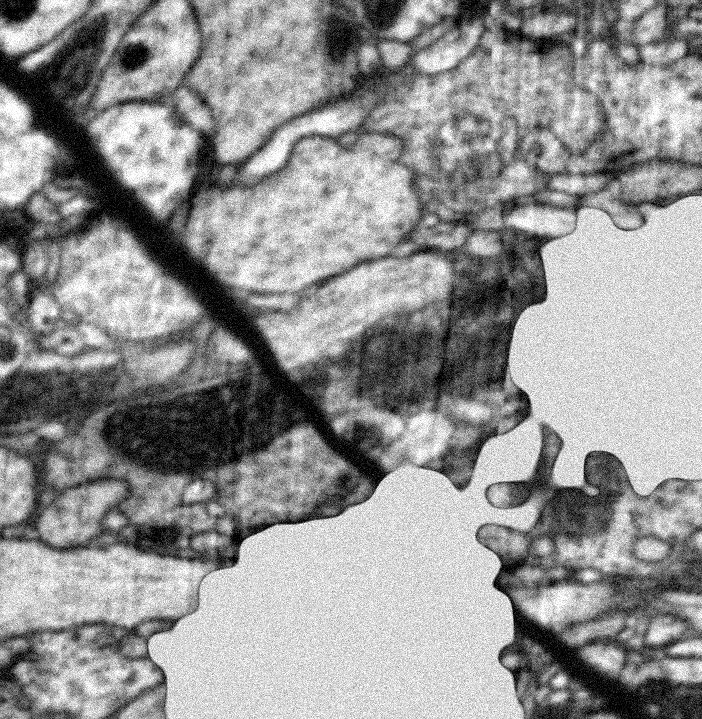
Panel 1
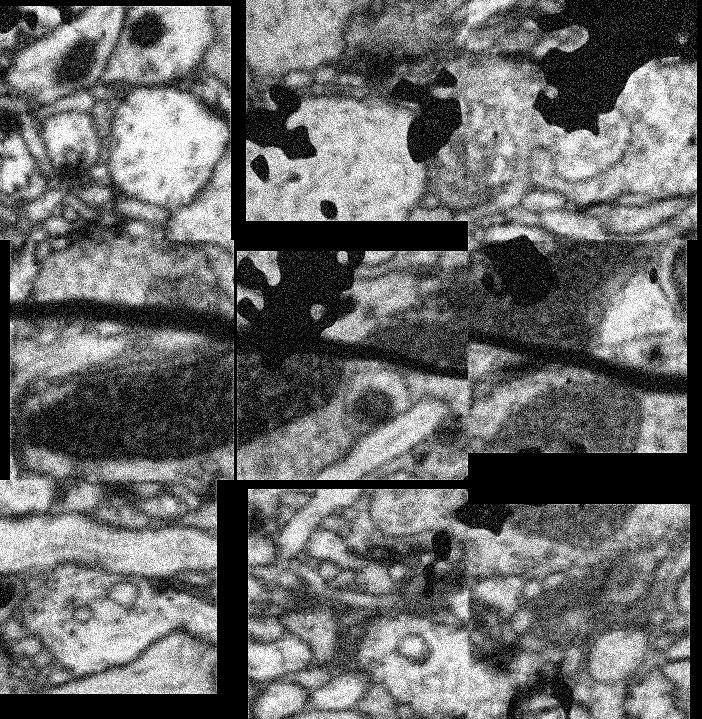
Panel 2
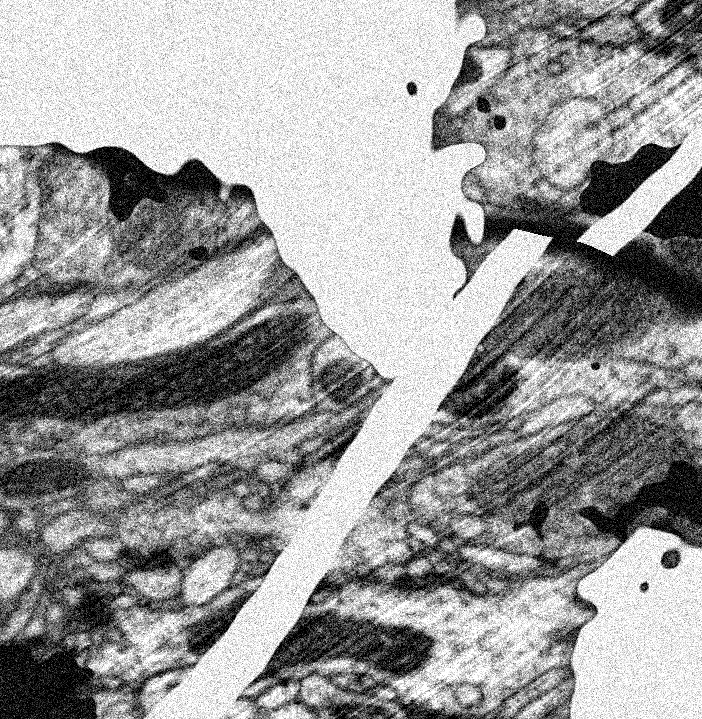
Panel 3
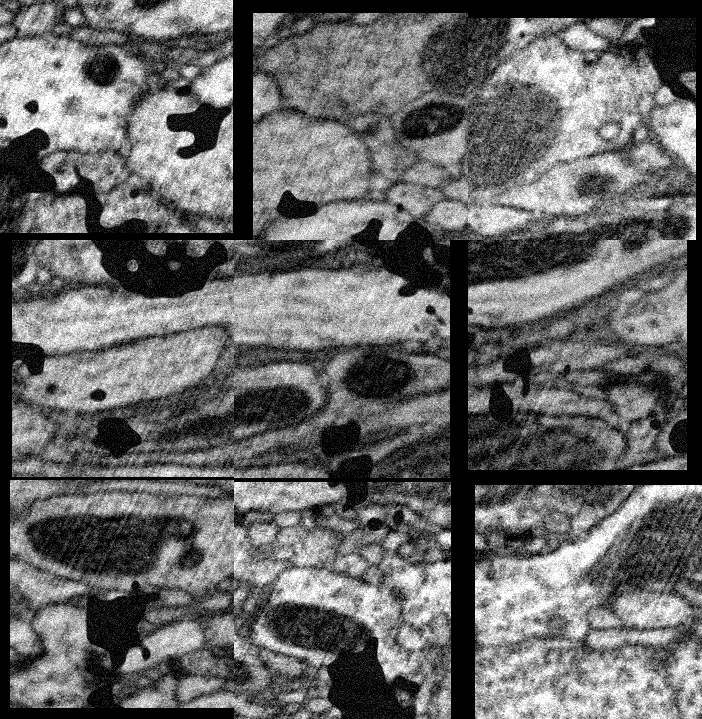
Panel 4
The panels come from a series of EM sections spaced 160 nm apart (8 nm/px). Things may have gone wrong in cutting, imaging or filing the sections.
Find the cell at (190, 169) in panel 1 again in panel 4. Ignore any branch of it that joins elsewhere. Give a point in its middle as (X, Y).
(222, 86)

